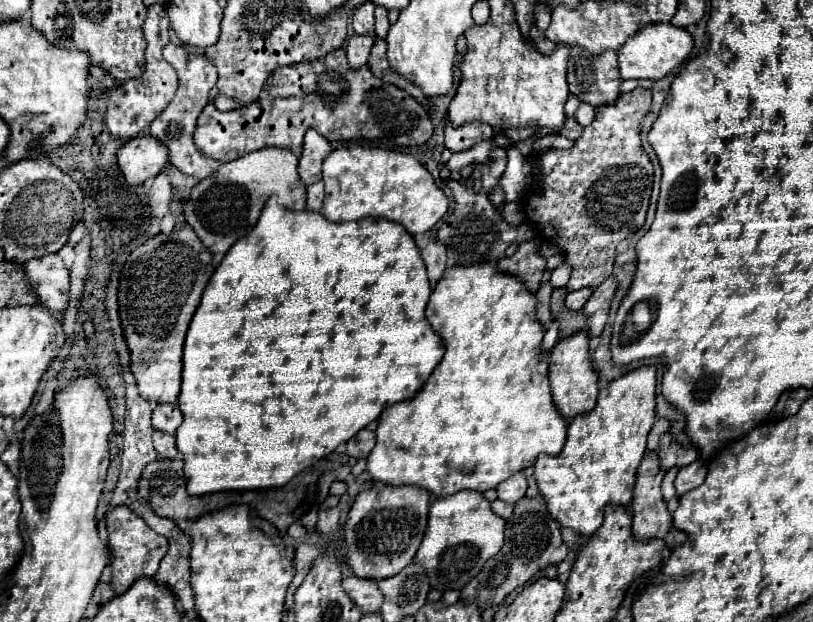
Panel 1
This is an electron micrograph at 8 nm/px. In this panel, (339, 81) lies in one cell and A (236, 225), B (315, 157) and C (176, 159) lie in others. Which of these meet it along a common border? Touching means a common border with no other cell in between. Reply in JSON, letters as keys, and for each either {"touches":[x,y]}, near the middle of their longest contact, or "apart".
{"A":{"touches":[260,149]},"B":{"touches":[319,133]},"C":{"touches":[195,142]}}

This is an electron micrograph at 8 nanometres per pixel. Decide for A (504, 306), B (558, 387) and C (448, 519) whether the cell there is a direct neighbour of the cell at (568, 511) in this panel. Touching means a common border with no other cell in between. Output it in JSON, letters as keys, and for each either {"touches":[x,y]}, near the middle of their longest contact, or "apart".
{"A":{"touches":[561,448]},"B":{"touches":[590,409]},"C":"apart"}

